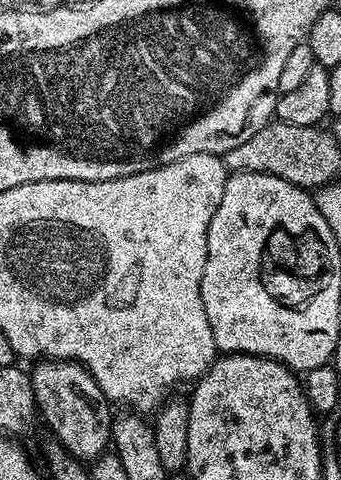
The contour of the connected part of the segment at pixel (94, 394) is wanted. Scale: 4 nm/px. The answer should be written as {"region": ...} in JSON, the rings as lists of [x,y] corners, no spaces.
{"region":[[[43,359],[38,362],[35,370],[30,370],[29,376],[33,395],[37,406],[38,416],[51,428],[50,436],[60,441],[63,450],[73,455],[80,463],[90,463],[108,452],[111,445],[111,422],[113,420],[112,406],[107,396],[97,387],[91,372],[77,361],[65,361],[62,359]]]}

